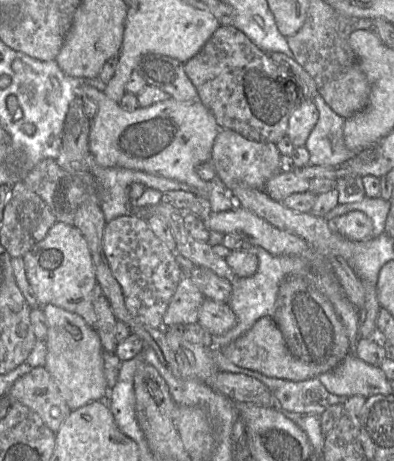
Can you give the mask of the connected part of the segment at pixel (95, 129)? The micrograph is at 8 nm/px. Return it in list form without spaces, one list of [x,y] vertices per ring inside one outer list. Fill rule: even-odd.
[[[94,87],[85,88],[84,94],[98,105],[97,114],[90,123],[89,150],[99,166],[126,168],[163,176],[191,185],[200,193],[226,189],[218,179],[204,181],[196,172],[200,165],[211,161],[214,140],[222,129],[217,124],[214,115],[201,101],[179,102],[169,98],[149,107],[138,107],[134,111],[126,111],[118,103],[108,98],[104,92]]]

